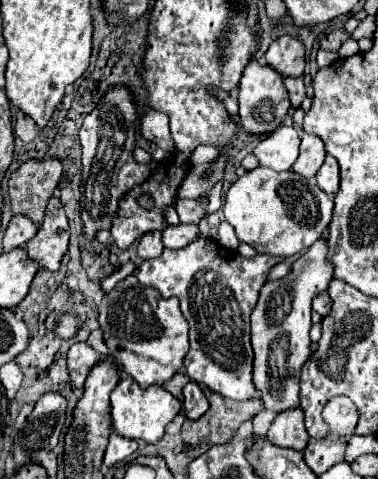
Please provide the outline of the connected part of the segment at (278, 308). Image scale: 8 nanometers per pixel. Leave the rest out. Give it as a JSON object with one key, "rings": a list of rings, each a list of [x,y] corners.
{"rings":[[[320,237],[316,245],[302,253],[288,277],[266,281],[260,299],[252,311],[252,347],[254,347],[254,383],[266,409],[286,411],[300,405],[298,383],[300,367],[310,355],[310,315],[312,299],[328,289],[332,281],[332,263],[328,261],[328,239]]]}

